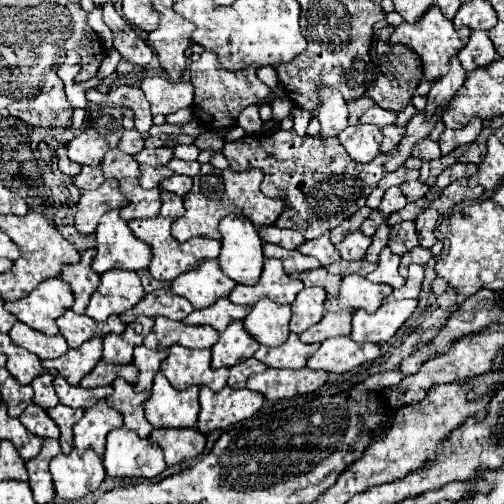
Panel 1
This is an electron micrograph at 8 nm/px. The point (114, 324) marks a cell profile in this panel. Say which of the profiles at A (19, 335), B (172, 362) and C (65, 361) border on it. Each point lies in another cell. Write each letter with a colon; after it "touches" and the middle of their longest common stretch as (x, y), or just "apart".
A: touches (64, 339)
B: apart
C: touches (86, 341)

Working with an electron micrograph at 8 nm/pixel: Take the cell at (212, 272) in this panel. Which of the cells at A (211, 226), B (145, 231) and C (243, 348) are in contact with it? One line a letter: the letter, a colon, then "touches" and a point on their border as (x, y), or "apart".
A: apart
B: touches (192, 268)
C: apart

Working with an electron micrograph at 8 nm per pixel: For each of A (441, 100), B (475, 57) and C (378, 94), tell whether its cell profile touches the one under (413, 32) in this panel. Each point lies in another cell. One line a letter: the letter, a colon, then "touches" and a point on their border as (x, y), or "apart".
A: touches (446, 70)
B: touches (465, 43)
C: touches (412, 51)

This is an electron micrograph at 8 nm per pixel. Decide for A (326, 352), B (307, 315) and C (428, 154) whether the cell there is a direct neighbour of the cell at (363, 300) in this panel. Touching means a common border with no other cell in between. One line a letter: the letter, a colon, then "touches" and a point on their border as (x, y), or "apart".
A: apart
B: touches (323, 304)
C: apart

